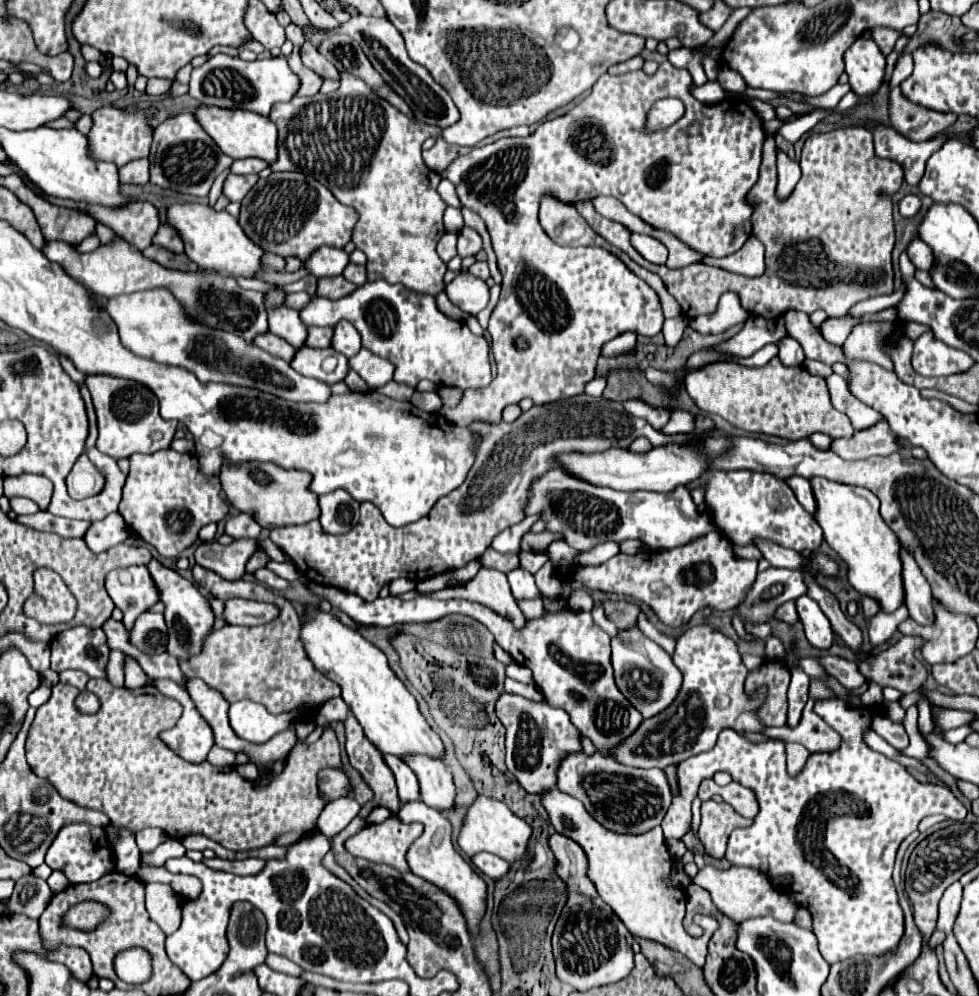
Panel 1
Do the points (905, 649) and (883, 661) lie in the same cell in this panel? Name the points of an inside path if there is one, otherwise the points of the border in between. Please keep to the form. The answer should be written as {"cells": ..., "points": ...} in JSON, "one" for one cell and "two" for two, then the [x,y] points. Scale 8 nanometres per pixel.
{"cells":"one","points":[[880,659]]}

